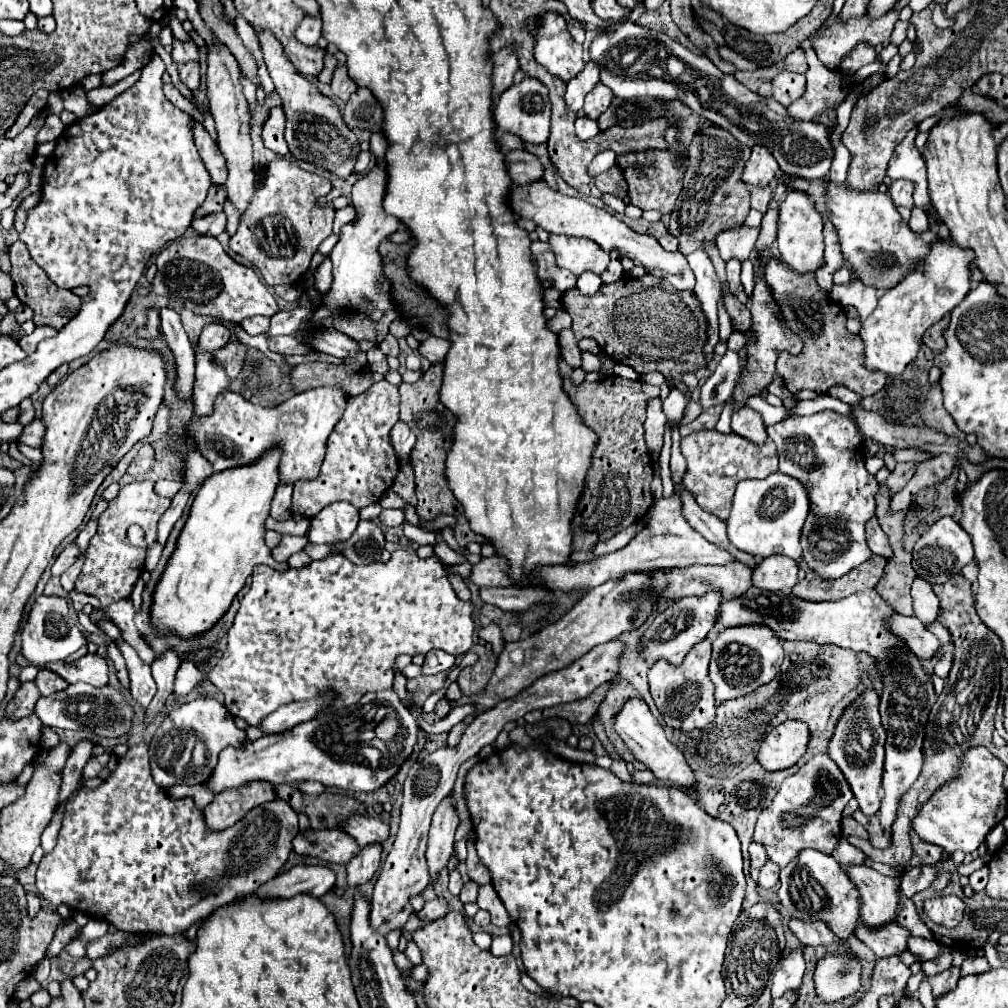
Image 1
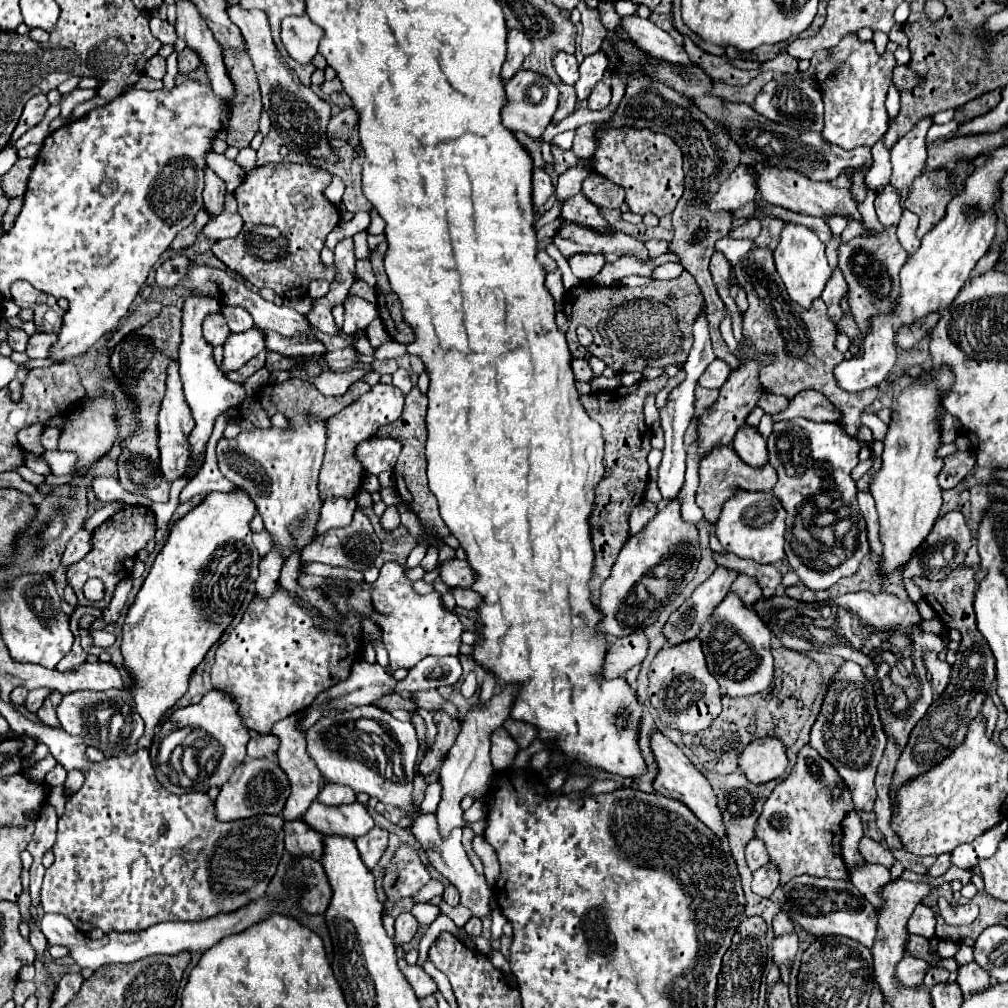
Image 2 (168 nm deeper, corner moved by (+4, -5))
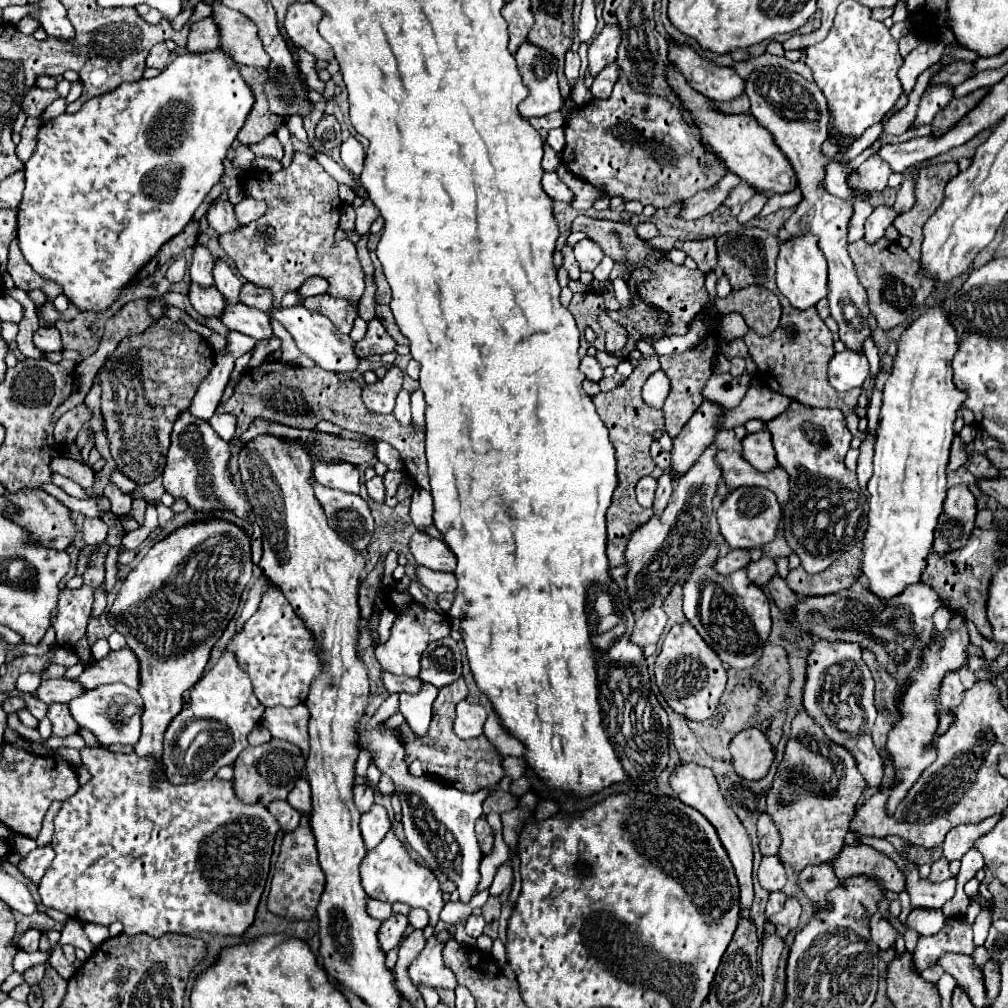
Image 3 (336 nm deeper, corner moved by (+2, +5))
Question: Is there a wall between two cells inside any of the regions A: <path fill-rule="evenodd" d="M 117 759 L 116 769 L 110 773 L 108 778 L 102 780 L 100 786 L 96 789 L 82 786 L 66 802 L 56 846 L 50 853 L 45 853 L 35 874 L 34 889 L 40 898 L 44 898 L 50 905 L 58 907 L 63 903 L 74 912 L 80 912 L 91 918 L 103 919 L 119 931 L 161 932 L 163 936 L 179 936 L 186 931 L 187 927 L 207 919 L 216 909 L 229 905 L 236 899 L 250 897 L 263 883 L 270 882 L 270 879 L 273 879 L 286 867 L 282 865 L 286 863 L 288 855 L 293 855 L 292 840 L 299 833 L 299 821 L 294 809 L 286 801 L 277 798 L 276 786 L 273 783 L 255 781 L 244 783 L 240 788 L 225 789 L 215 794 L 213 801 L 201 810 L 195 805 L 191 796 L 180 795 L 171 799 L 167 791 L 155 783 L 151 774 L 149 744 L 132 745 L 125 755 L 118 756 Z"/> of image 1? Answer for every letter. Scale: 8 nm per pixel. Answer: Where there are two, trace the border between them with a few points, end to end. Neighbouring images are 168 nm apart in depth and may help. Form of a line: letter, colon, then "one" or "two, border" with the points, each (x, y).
A: two, border (277, 798), (258, 804), (240, 820), (220, 830), (212, 830), (205, 824), (203, 810)

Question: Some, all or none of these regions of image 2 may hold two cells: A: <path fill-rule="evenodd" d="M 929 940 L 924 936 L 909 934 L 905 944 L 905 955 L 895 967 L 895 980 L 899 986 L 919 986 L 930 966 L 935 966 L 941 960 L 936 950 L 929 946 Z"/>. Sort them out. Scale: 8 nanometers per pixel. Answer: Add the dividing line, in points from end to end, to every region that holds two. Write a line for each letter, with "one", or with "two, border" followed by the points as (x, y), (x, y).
A: two, border (904, 955), (923, 958), (930, 965)

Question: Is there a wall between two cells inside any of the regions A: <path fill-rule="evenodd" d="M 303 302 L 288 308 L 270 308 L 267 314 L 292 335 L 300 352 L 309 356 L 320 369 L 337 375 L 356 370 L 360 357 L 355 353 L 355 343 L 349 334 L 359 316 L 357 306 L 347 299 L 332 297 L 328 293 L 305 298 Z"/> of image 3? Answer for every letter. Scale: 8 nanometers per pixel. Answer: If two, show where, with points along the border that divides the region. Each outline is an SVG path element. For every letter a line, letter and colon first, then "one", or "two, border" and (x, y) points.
A: two, border (300, 305), (325, 315), (339, 331), (348, 335)

